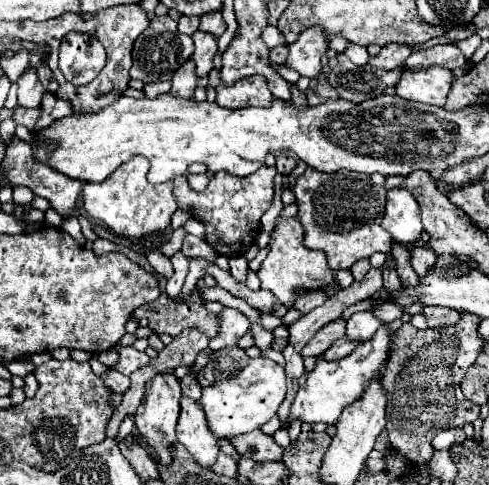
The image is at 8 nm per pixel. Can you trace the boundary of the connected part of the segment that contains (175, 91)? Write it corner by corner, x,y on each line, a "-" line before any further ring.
187,60
173,76
173,88
171,94
173,96
181,96
181,98
193,98
193,90
197,86
197,74
195,74
195,64
191,60

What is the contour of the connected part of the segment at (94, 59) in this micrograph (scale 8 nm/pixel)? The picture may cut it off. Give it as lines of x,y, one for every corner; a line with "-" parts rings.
69,32
61,40
59,70
73,86
89,84
105,66
105,48
95,36

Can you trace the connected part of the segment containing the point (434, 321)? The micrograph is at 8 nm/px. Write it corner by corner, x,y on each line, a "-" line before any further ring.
425,306
421,312
427,320
429,328
439,328
445,324
453,324
459,320
459,312
451,310
451,308
443,308
443,306

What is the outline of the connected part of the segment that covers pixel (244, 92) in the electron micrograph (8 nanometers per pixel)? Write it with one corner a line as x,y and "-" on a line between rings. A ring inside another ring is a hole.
263,76
243,78
233,84
219,82
217,84
217,104
227,108
241,108
241,106
269,106
273,94
267,88
267,80

